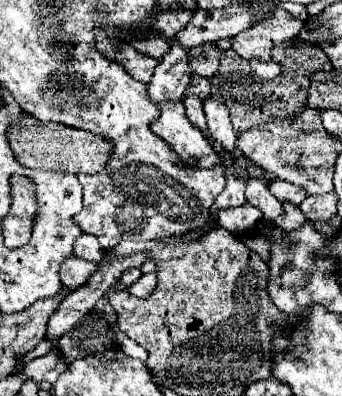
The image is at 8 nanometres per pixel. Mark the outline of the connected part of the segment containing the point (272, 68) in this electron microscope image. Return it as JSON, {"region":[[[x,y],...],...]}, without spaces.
{"region":[[[250,61],[250,66],[254,73],[266,80],[272,80],[282,72],[281,66],[278,63],[274,63],[274,61],[268,61],[268,63]]]}

